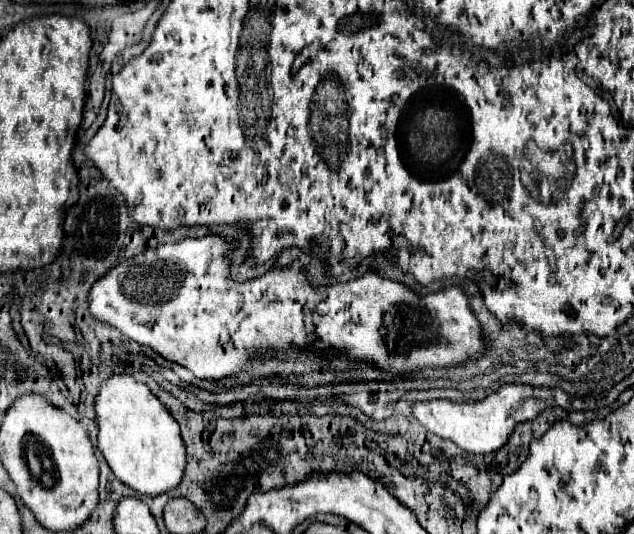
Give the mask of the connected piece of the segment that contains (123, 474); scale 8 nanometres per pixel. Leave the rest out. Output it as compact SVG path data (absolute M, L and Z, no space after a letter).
M129 375L109 377L97 395L95 411L99 423L97 447L119 481L143 495L161 495L181 483L187 465L187 449L179 425L145 383Z

